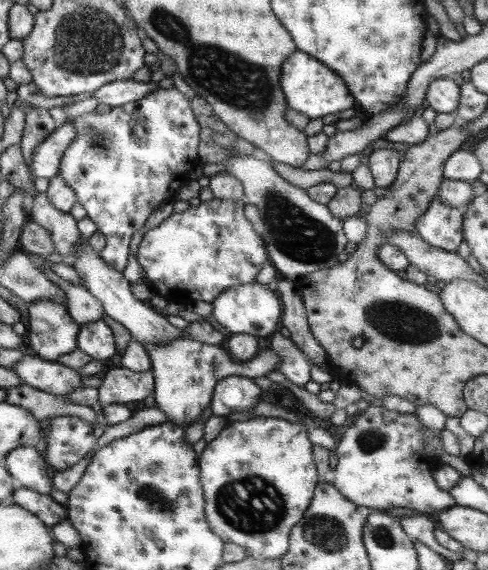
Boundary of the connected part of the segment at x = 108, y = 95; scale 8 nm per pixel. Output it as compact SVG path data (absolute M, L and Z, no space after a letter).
M132 79L112 81L101 85L95 91L92 91L90 97L93 97L97 103L101 105L109 105L109 107L119 107L137 101L142 95L156 90L158 87L155 82L135 82Z

